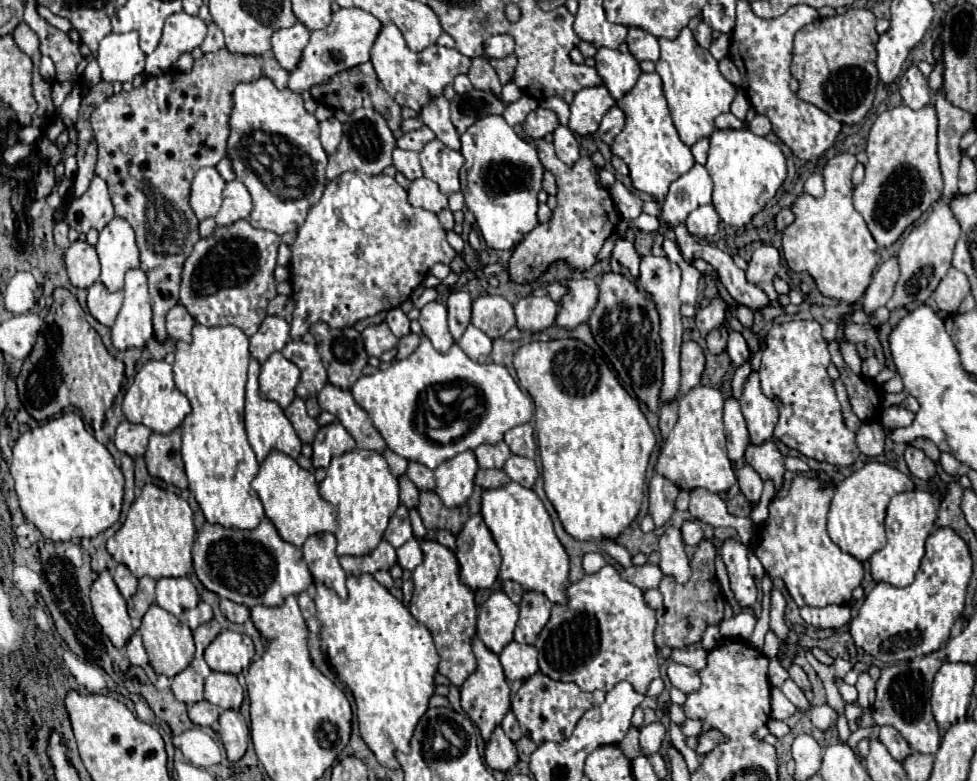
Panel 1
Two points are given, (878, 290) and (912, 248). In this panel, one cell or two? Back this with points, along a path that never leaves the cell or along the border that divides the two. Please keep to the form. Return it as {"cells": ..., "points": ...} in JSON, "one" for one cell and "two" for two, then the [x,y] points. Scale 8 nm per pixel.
{"cells":"two","points":[[886,307],[886,304],[890,301],[890,298],[892,298],[892,296],[894,295],[894,290],[900,277],[899,262],[895,255]]}

